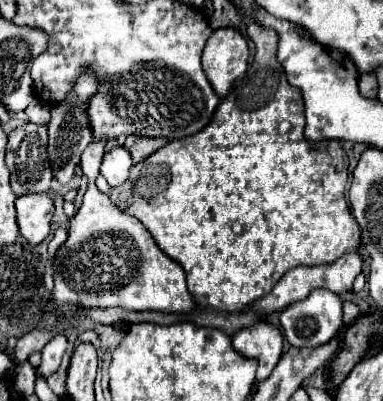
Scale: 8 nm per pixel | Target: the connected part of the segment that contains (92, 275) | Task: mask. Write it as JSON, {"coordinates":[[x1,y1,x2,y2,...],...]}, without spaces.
{"coordinates":[[92,143,86,147,86,151,82,153,82,173,88,177,88,189,82,197,82,205,80,209,76,211,76,215,70,219,70,229,68,229,68,239,58,247,56,251,56,257,52,261,52,269,56,269,56,275,54,275,54,289,52,289,52,307,54,309,60,309,62,305,76,305,76,307,84,307,84,309,92,309,92,307,98,307,98,309,112,309,112,307,122,307,122,309,128,309,128,311,160,311,160,313,190,313,198,307,198,303,194,301,194,297,190,295,188,287,186,287,186,275,184,275,184,269,172,261,154,241,154,237,150,235,150,231,134,217,122,213,104,193,100,193,100,189,96,187,96,177,98,177,98,169,100,169,100,163,102,163,102,153,104,153,104,145,100,143]]}

